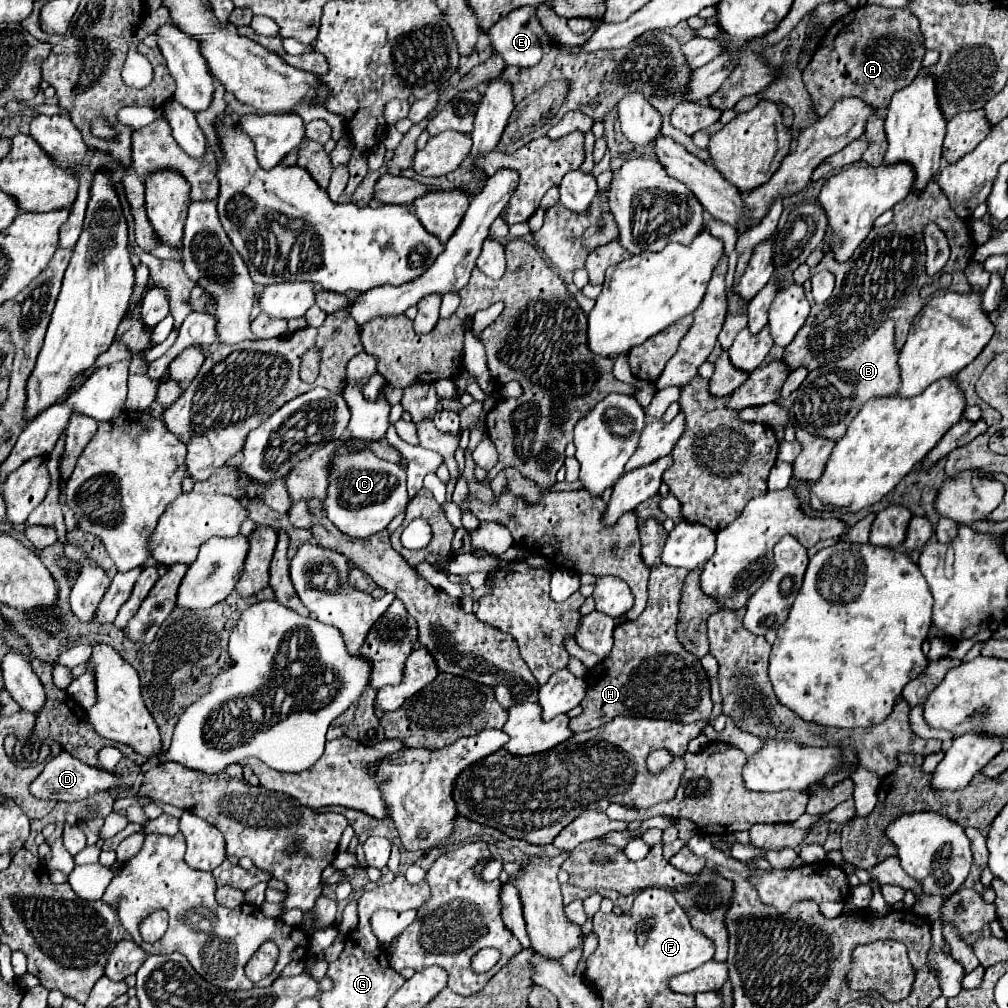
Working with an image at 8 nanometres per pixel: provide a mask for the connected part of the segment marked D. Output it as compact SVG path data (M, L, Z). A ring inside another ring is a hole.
M61 751L61 755L53 757L43 773L35 779L35 783L29 785L31 795L35 795L37 799L55 799L55 801L81 801L81 799L89 799L93 795L105 793L109 791L113 785L117 785L117 781L121 781L121 775L117 773L109 773L109 771L101 771L97 767L89 767L85 763L81 763L79 759L67 755L67 751Z

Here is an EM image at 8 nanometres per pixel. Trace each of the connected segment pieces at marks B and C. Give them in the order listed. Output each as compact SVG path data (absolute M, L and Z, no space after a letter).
M887 319L867 341L853 349L851 355L813 369L801 387L795 391L793 411L799 427L813 435L823 435L837 441L845 435L847 427L861 411L861 407L877 395L893 395L899 391L901 369L899 351L895 347L895 323Z
M339 451L325 509L327 519L341 533L351 537L371 537L383 531L393 521L393 517L403 513L407 503L409 493L405 487L405 469L401 465L383 461L369 451Z

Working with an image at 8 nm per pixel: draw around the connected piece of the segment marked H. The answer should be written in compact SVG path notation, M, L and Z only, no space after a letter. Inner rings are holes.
M651 567L645 611L637 619L615 627L615 647L611 655L585 675L589 689L583 699L583 713L571 719L575 733L601 727L619 715L677 723L709 721L713 711L709 673L677 639L677 613L685 575L687 571L679 567Z

